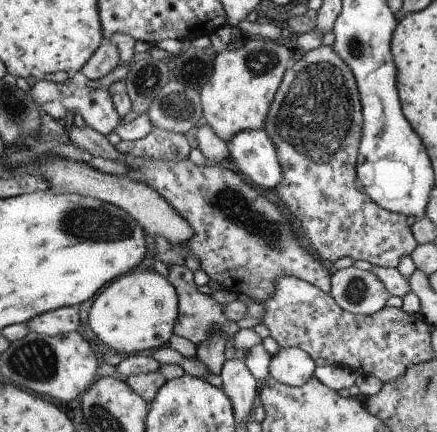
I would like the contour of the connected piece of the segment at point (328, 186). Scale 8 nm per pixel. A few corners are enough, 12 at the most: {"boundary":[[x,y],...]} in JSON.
{"boundary":[[332,46],[284,72],[273,189],[319,259],[397,268],[405,214],[357,189],[362,105]]}

